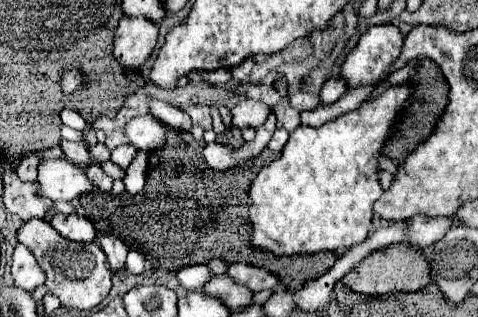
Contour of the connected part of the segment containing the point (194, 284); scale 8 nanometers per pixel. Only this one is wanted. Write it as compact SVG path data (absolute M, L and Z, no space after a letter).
M190 265L180 269L176 277L180 279L182 287L192 291L192 289L202 289L214 277L214 273L208 269L208 265Z

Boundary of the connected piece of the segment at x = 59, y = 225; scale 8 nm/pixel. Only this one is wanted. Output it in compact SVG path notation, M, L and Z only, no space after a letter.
M56 213L50 221L50 225L66 239L70 241L80 241L80 243L90 243L96 237L96 229L92 225L90 219L72 213L72 215L64 215L64 213Z

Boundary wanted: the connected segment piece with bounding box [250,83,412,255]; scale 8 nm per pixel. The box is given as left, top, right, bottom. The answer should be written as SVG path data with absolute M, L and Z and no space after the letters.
M402 83L402 85L392 85L388 87L384 93L380 93L378 97L370 99L370 101L364 101L358 109L350 111L350 113L344 113L328 123L324 123L322 127L306 127L306 125L300 125L296 131L290 133L290 139L282 151L282 157L272 161L270 165L266 165L256 181L252 183L252 189L250 189L250 197L252 197L252 205L250 205L250 221L252 221L252 245L258 247L258 249L266 249L274 255L312 255L312 253L320 253L320 251L338 251L338 249L348 249L352 245L356 245L358 241L364 241L370 227L372 227L372 219L374 219L374 203L380 199L380 195L384 193L384 189L380 187L380 163L378 163L378 157L382 155L382 147L386 145L386 141L392 137L392 131L394 127L398 125L398 119L404 115L404 111L408 109L410 105L410 97L412 97L412 89Z

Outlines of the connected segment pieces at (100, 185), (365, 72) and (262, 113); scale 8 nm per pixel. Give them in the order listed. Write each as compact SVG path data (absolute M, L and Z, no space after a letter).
M100 163L90 165L90 167L86 169L86 173L90 175L90 181L94 183L96 189L100 189L100 191L112 191L112 177L108 177L108 175L102 171Z
M388 23L368 27L356 49L346 57L340 75L346 77L350 89L376 83L398 59L402 45L404 35L396 25Z
M242 99L234 109L232 109L232 125L238 129L258 129L260 125L264 125L266 117L270 115L270 107L264 105L262 101L254 101L254 99Z

